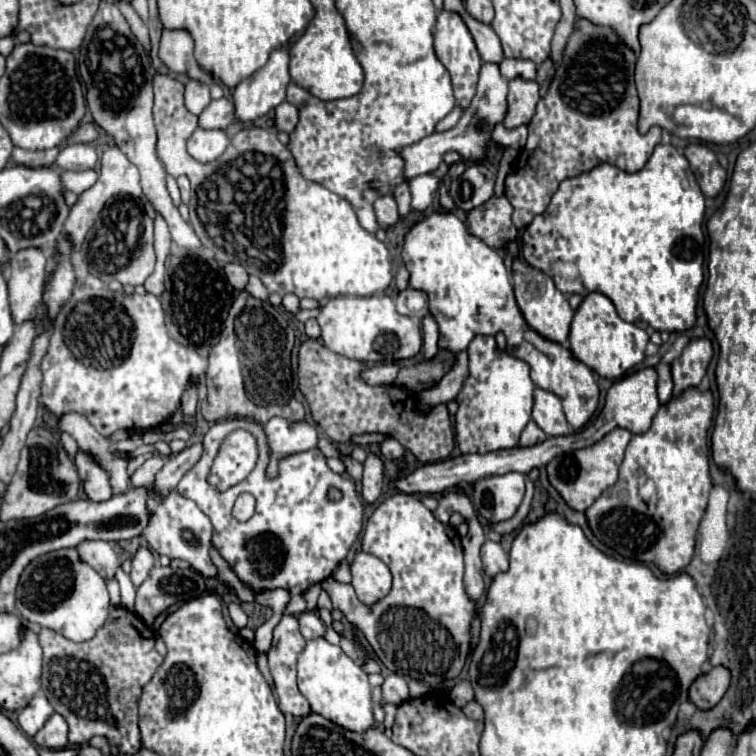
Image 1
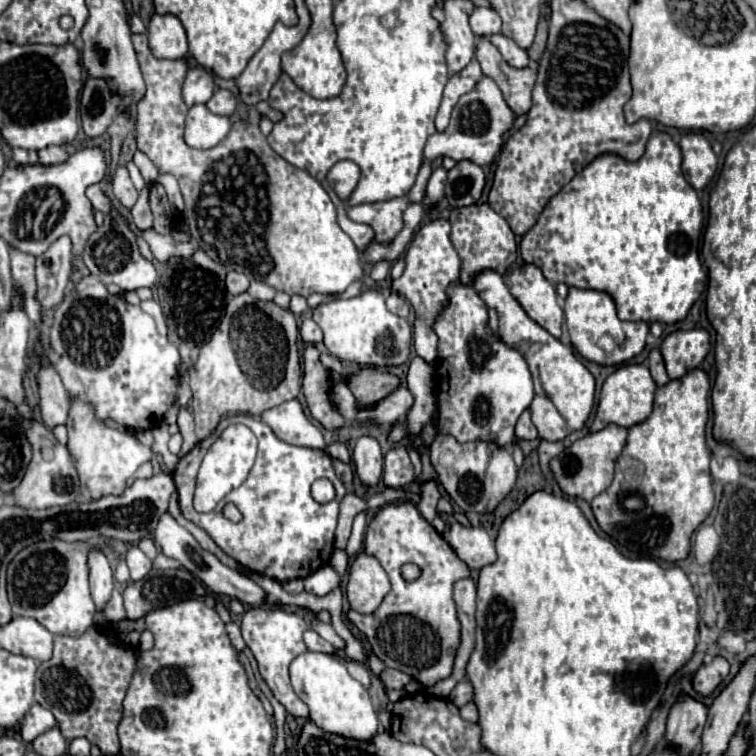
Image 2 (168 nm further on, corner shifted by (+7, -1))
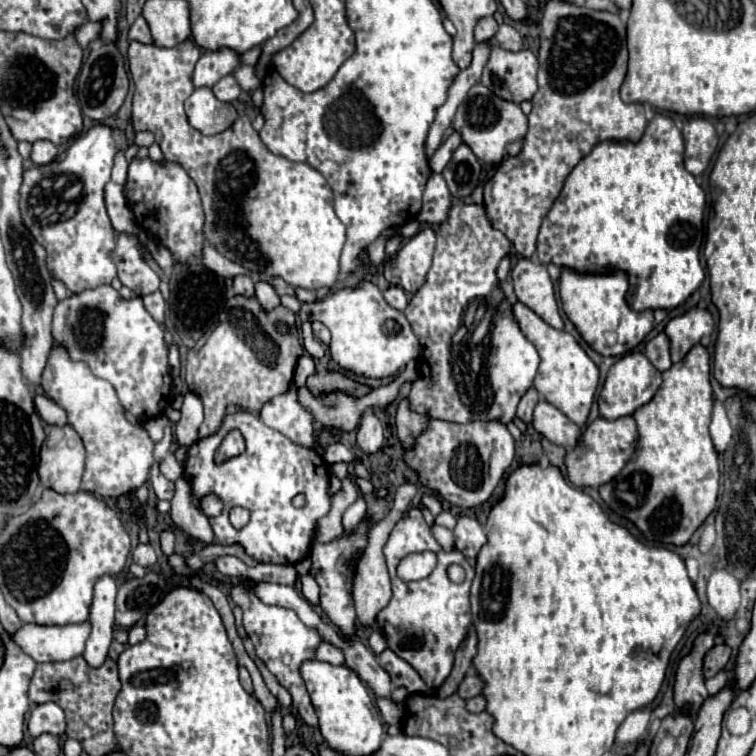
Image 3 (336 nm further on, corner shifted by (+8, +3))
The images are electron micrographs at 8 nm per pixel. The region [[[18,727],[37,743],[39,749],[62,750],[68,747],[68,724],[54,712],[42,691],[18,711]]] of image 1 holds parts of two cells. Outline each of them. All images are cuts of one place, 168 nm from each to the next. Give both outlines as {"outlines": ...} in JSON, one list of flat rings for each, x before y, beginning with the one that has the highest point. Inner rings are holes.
{"outlines":[[[39,691,33,696,27,706,19,710,18,713,18,727,23,729,28,737,31,738,44,726,49,716,54,714,54,710,49,701,47,701,45,694]],[[54,712,31,739,39,749,62,750,69,746,68,724,61,714]]]}

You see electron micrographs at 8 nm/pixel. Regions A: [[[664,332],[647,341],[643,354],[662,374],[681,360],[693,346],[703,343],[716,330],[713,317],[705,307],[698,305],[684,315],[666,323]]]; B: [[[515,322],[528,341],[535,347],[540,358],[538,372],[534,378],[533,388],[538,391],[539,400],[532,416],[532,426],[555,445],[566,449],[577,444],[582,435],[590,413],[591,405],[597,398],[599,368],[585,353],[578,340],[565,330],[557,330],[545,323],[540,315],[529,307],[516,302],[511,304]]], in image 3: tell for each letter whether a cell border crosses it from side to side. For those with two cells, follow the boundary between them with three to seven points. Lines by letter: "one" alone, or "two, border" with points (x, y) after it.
A: two, border (663, 332), (669, 341), (669, 358), (672, 363)
B: two, border (543, 399), (556, 406), (582, 429)

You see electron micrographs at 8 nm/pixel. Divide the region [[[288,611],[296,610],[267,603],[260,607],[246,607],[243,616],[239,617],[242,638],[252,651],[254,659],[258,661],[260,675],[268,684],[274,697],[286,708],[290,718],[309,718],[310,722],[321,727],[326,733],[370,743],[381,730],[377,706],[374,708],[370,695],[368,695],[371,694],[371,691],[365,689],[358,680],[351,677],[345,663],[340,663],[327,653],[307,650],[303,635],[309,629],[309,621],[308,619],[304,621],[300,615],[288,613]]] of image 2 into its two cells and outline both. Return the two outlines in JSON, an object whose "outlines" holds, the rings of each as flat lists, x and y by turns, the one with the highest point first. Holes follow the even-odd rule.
{"outlines":[[[269,603,260,607,246,607,243,616,239,617,241,635,246,646,252,651,254,659,258,661,260,675,268,684,274,697,286,708,289,717,308,719,308,706,296,695,291,685,289,666,295,657,304,654,307,650,303,635,309,629,309,621,308,619,304,621,300,615,288,613,288,611,296,610]],[[306,650,292,660,289,677,294,692,308,706,310,722,321,727,322,731,370,743,381,730,377,706,374,708,368,695,371,691,353,679,345,663,340,663,332,655]]]}

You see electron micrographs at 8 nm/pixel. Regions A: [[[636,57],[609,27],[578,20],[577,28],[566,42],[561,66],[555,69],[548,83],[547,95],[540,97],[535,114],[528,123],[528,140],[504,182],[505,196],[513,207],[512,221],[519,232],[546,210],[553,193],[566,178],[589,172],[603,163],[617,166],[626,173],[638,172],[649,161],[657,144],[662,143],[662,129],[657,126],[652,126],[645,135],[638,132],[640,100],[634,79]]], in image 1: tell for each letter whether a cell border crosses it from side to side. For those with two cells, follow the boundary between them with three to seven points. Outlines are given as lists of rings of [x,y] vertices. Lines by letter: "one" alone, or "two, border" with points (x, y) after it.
A: one

